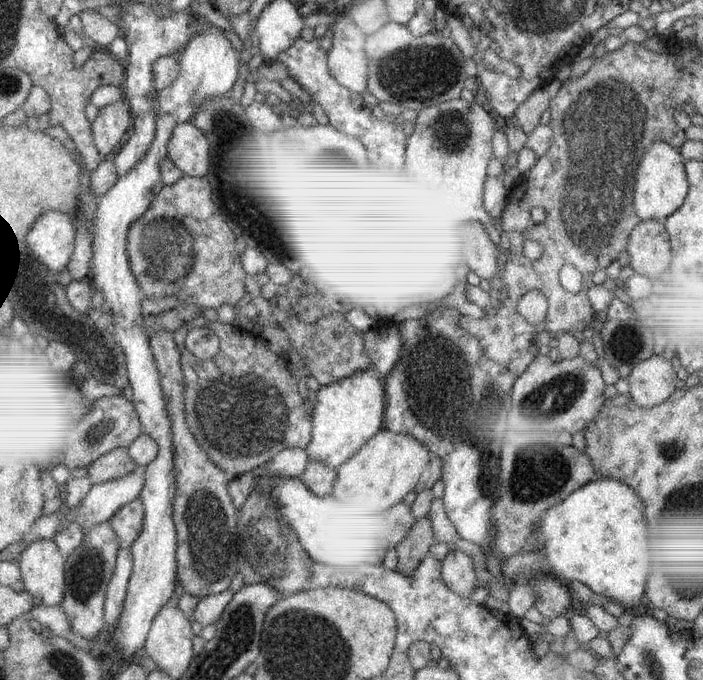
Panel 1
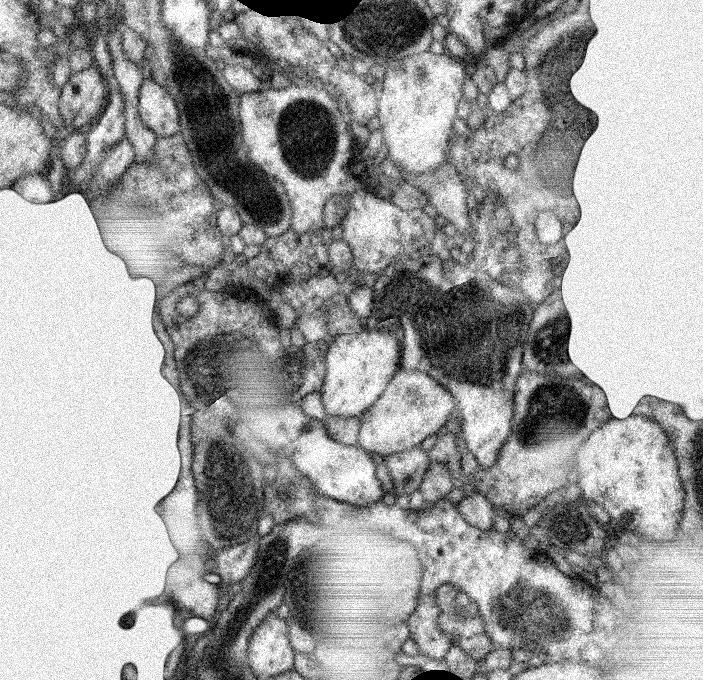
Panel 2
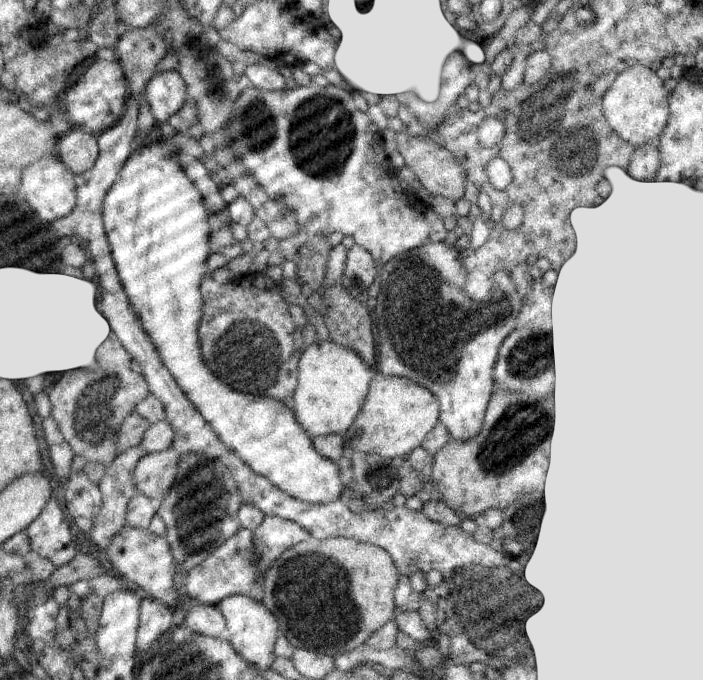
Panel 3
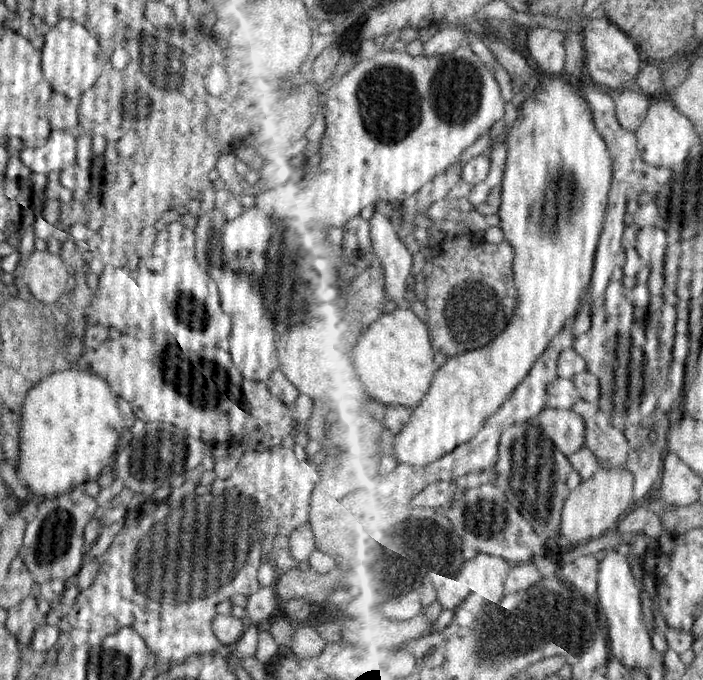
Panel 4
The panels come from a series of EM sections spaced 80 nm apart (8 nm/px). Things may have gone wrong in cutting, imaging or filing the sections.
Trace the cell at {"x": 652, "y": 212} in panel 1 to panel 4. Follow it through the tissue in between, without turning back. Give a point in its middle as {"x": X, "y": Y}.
{"x": 73, "y": 62}

